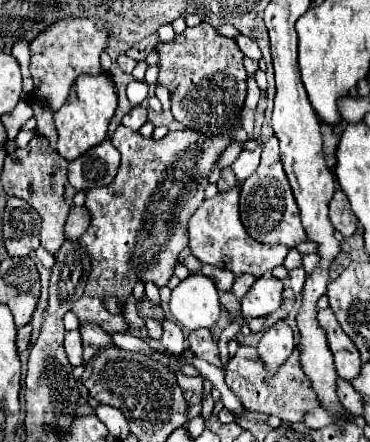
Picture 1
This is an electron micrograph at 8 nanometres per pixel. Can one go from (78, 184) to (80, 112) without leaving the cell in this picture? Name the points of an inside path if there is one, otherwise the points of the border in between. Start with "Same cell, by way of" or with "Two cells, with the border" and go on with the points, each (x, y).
Two cells, with the border (68, 161), (77, 159), (88, 149), (92, 149), (92, 147), (96, 147), (96, 145), (105, 141), (106, 138)

